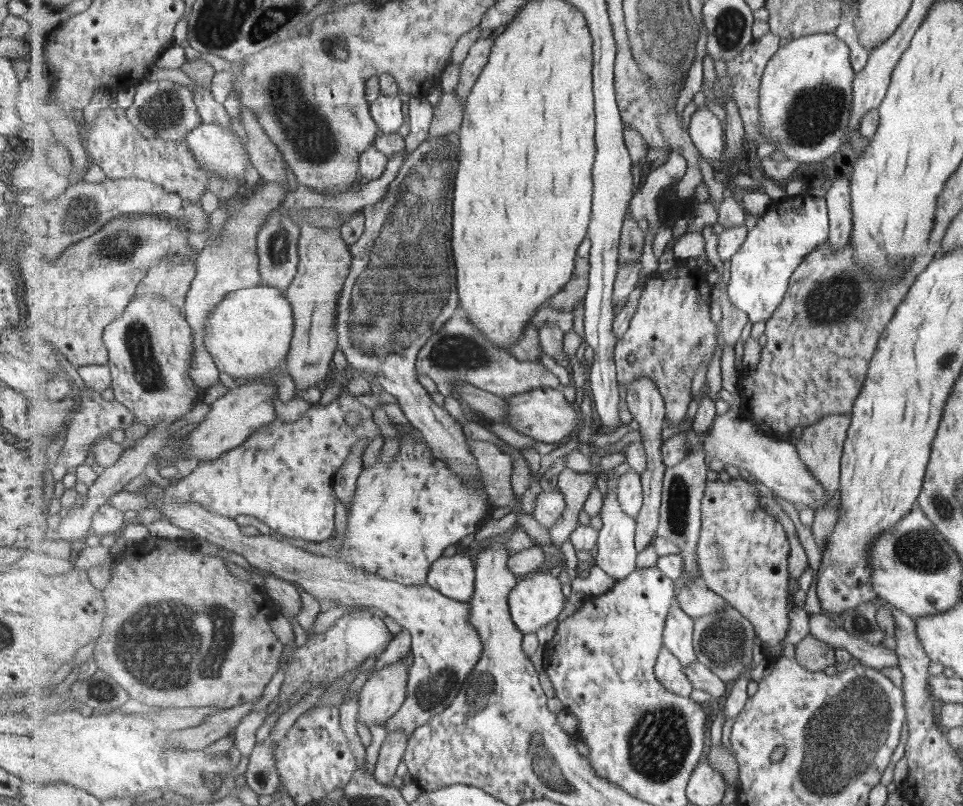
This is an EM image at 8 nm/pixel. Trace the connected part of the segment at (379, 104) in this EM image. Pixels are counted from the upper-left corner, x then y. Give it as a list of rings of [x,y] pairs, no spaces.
[[[380,95],[370,103],[370,111],[374,122],[384,135],[397,133],[397,130],[405,124],[403,114],[403,102],[398,96]]]

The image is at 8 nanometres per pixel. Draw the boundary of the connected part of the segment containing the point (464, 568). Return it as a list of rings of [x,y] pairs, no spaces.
[[[464,551],[441,557],[431,567],[428,583],[448,598],[470,602],[476,591],[476,564]]]

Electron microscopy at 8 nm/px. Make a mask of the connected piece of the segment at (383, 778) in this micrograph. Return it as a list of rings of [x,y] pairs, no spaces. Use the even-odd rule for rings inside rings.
[[[400,730],[387,732],[374,764],[373,776],[377,778],[377,782],[385,785],[391,784],[397,772],[397,766],[401,764],[401,760],[404,760],[409,739],[407,732],[400,732]]]

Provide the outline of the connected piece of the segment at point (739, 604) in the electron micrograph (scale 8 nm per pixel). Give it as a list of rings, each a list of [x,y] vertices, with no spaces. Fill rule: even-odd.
[[[739,479],[709,481],[702,500],[702,527],[699,537],[699,564],[704,584],[719,594],[725,601],[747,618],[754,626],[762,642],[762,652],[771,662],[779,661],[784,655],[783,646],[789,633],[789,612],[792,612],[792,594],[789,577],[789,536],[783,524],[769,516],[761,508],[761,494],[751,483]]]

